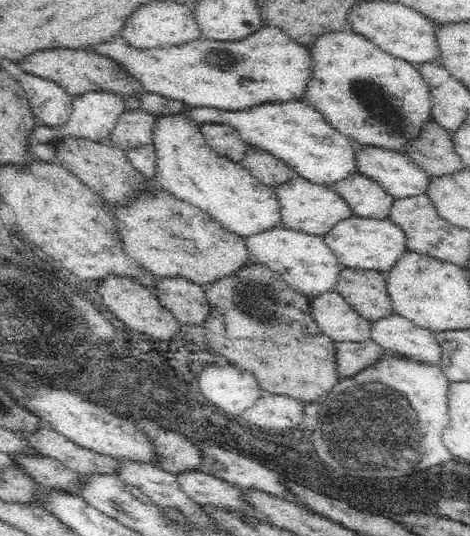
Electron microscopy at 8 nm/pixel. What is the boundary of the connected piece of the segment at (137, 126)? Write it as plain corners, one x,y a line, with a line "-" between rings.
141,109
123,112
111,132
109,143
124,152
153,144
155,118

